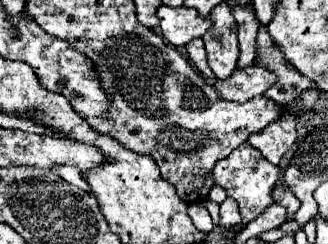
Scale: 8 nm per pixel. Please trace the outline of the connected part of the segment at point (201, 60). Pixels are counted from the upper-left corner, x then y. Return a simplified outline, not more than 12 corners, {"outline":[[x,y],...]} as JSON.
{"outline":[[202,39],[188,43],[188,57],[206,79],[214,73],[206,63]]}

